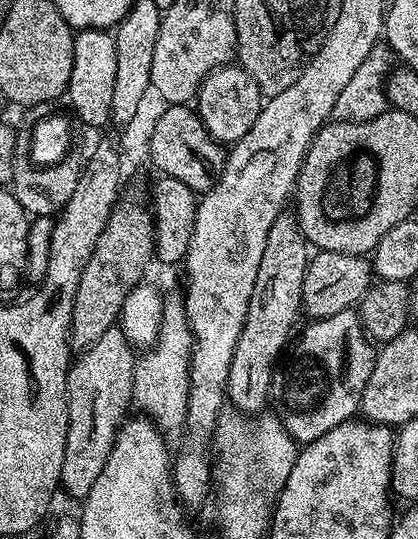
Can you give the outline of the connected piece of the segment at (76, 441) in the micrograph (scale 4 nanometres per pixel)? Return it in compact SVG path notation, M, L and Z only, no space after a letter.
M114 326L95 342L95 346L84 349L81 356L72 361L67 378L67 446L63 450L63 470L60 487L77 502L84 501L95 486L95 478L107 466L111 450L115 446L117 432L126 419L133 398L134 345L130 344L120 327Z

